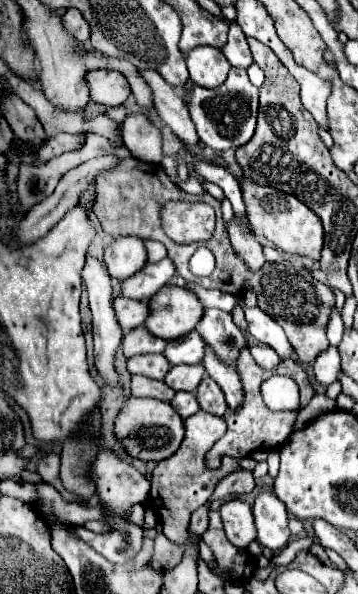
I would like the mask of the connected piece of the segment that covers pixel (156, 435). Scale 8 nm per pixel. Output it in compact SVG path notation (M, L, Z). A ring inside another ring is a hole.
M130 397L122 413L116 417L116 435L132 457L142 461L162 461L180 447L184 439L184 423L168 403L160 403L158 399Z

